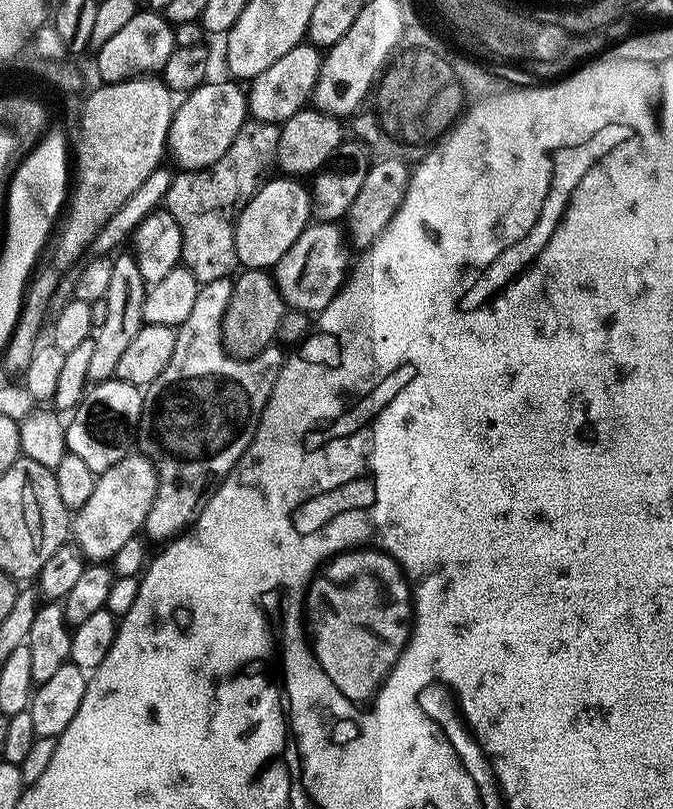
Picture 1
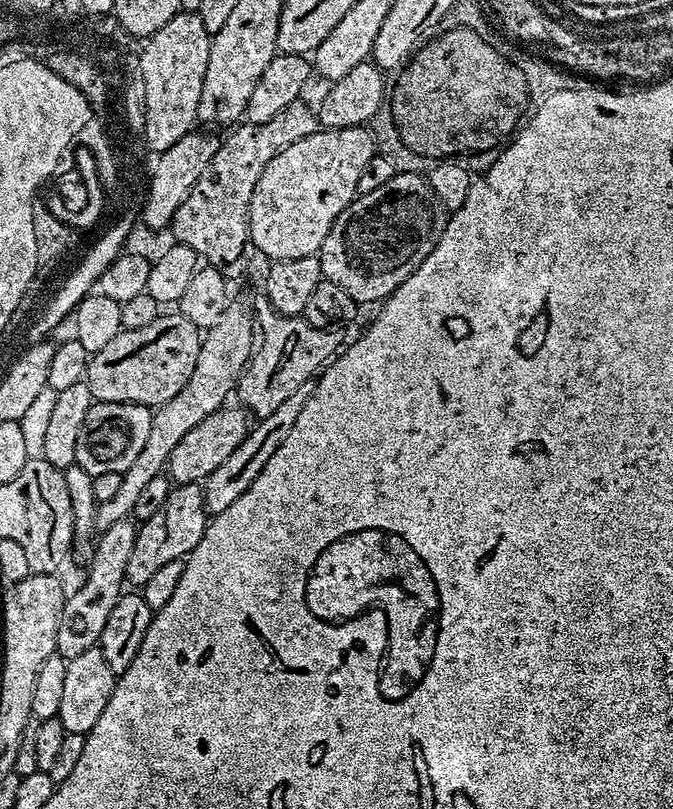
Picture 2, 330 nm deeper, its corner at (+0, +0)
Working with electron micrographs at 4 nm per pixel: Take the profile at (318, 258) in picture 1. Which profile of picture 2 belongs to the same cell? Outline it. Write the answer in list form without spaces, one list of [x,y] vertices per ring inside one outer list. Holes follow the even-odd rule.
[[[397,171],[396,176],[386,182],[386,186],[378,186],[378,190],[373,190],[370,194],[357,195],[356,199],[346,206],[346,210],[338,214],[318,253],[321,277],[342,286],[342,290],[346,290],[346,294],[350,294],[350,298],[354,298],[357,305],[375,305],[387,300],[395,288],[402,286],[402,282],[406,282],[406,278],[410,278],[410,274],[418,270],[426,254],[434,250],[440,237],[445,212],[444,205],[421,173],[419,176],[416,172]]]

